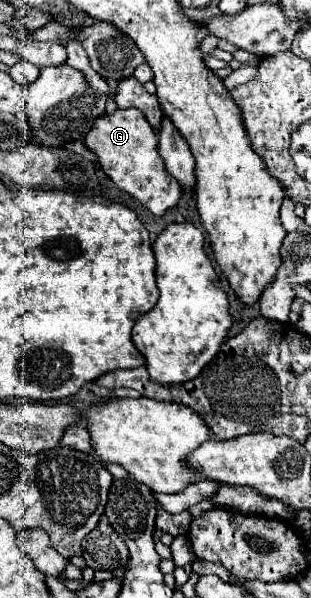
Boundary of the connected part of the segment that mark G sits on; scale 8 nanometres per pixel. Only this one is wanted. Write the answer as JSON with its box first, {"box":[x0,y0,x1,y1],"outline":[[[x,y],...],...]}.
{"box":[85,109,183,217],"outline":[[[117,109],[109,117],[99,117],[85,137],[85,145],[99,157],[101,169],[111,181],[141,201],[153,215],[161,217],[167,209],[181,201],[183,189],[165,169],[165,163],[157,151],[157,135],[139,109]]]}

